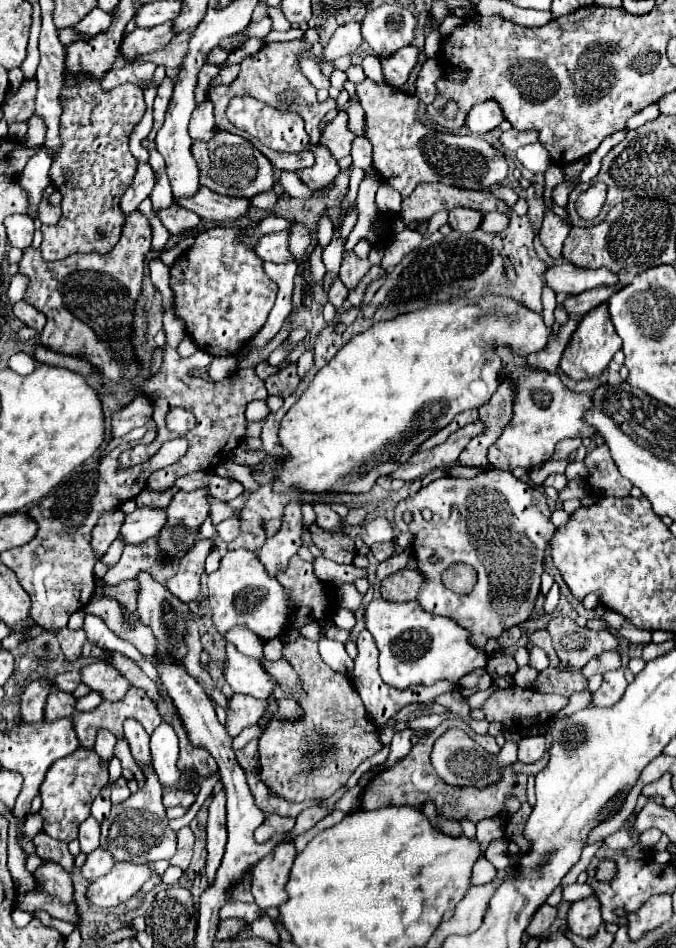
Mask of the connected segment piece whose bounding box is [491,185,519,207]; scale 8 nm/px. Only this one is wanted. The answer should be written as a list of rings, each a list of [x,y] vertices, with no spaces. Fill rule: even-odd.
[[[499,185],[499,187],[495,187],[493,191],[491,191],[495,197],[499,197],[499,199],[503,199],[509,207],[513,207],[515,205],[515,201],[517,201],[517,193],[511,189],[511,187],[507,187],[507,185]]]

